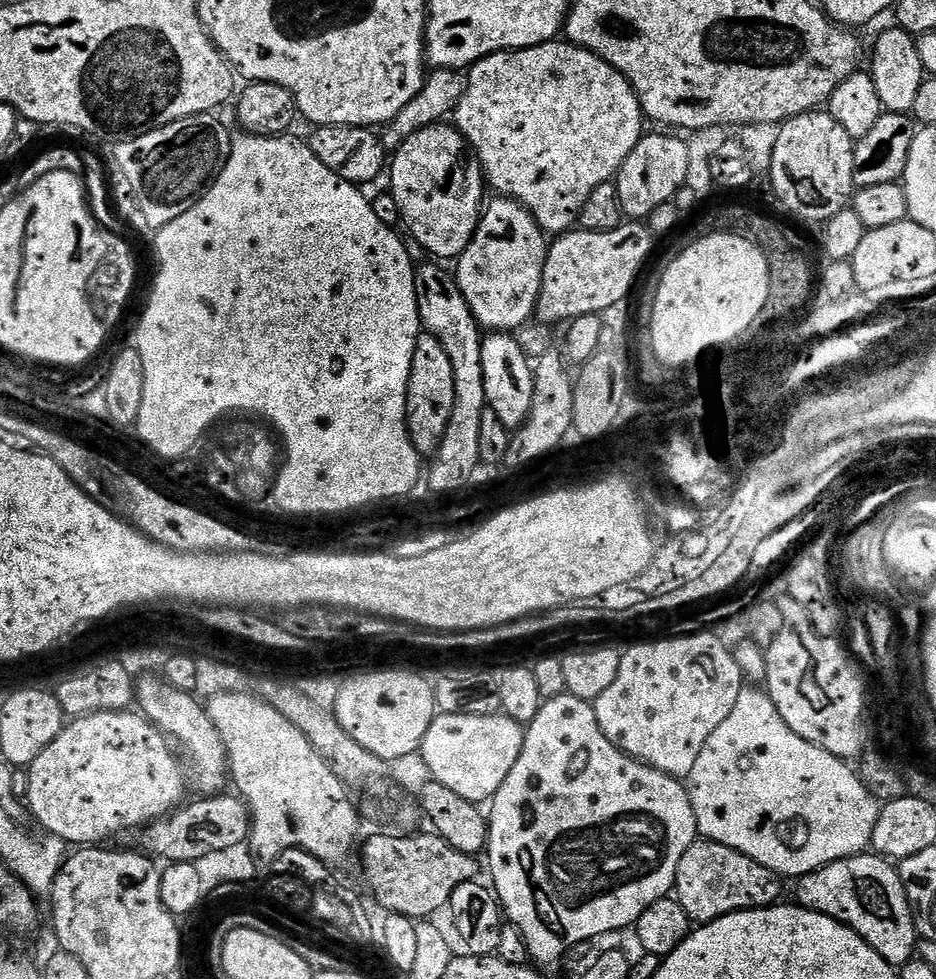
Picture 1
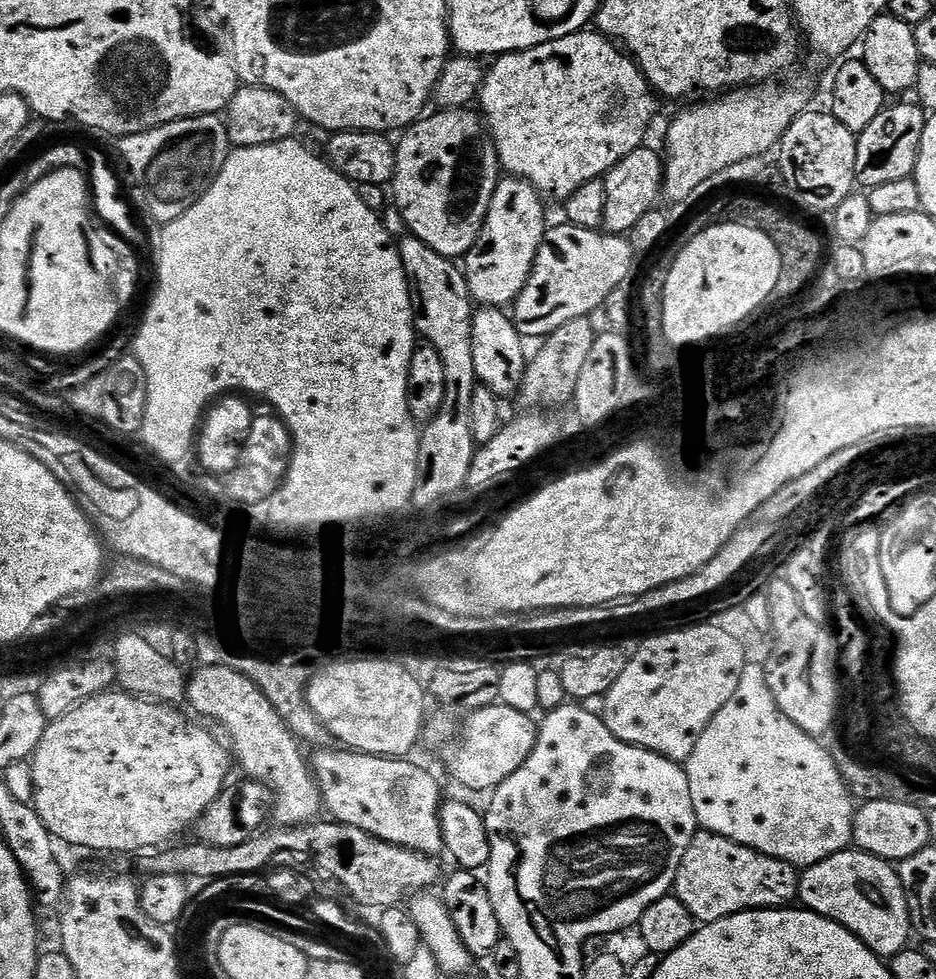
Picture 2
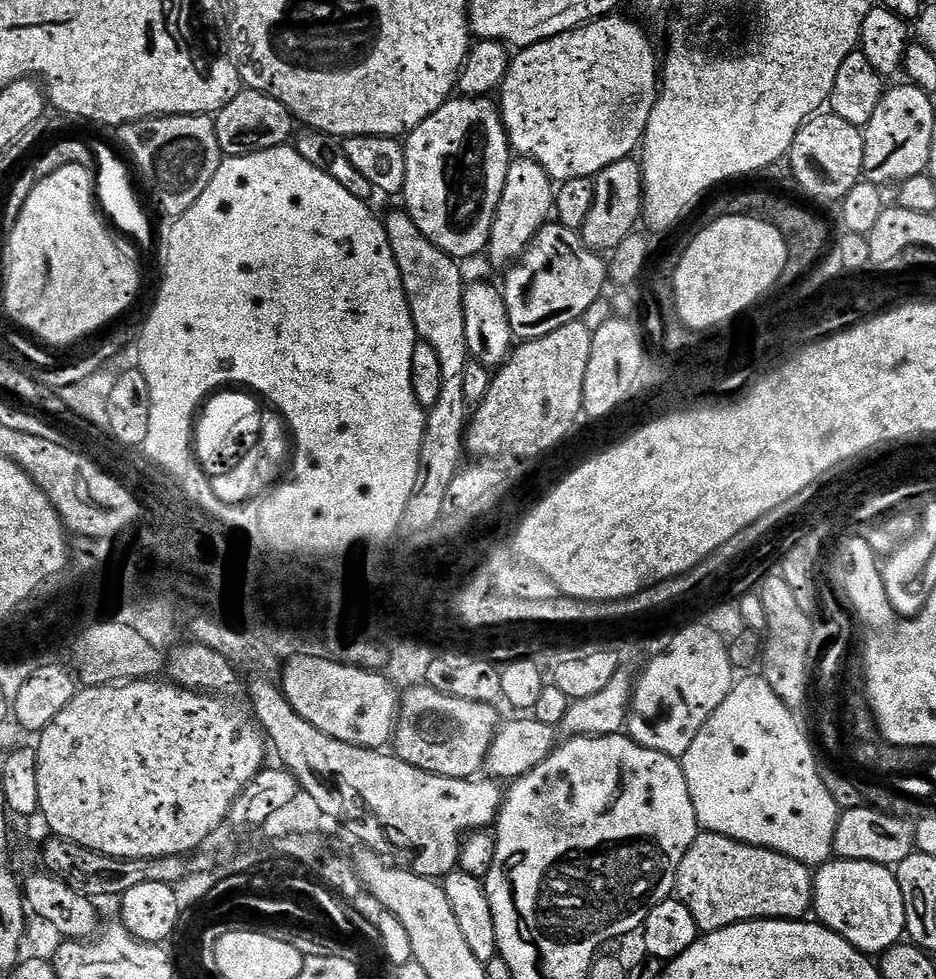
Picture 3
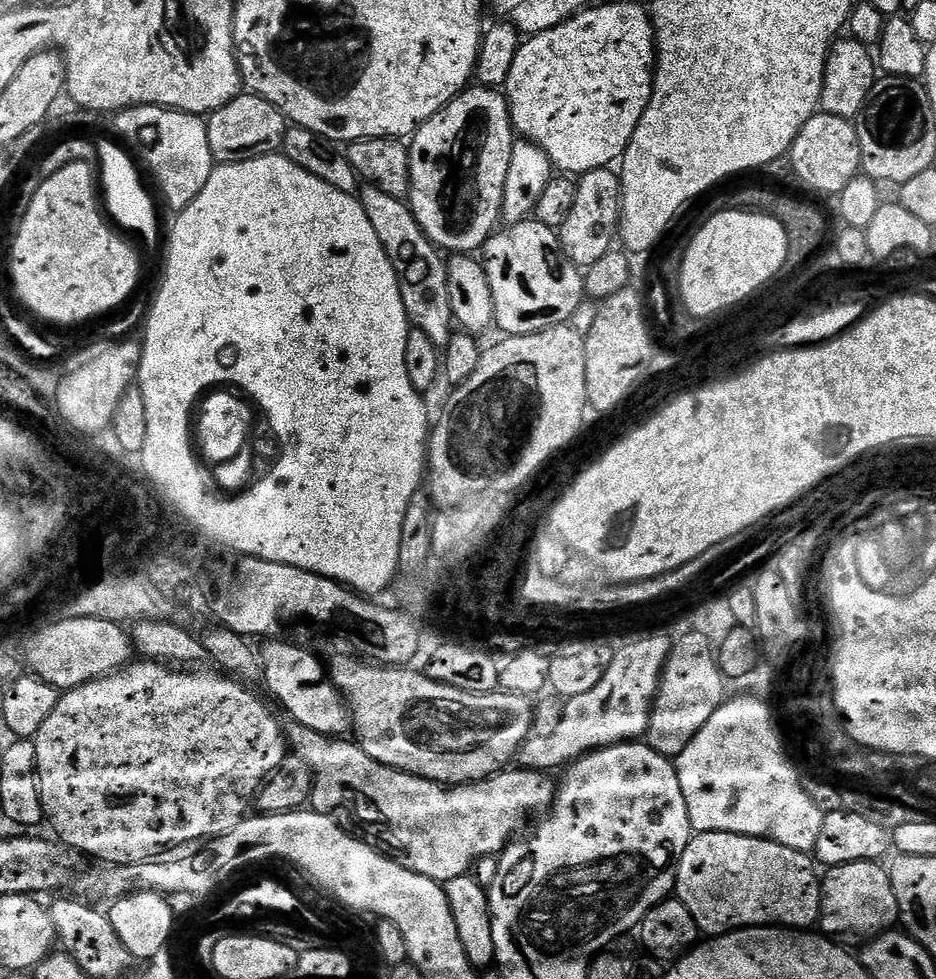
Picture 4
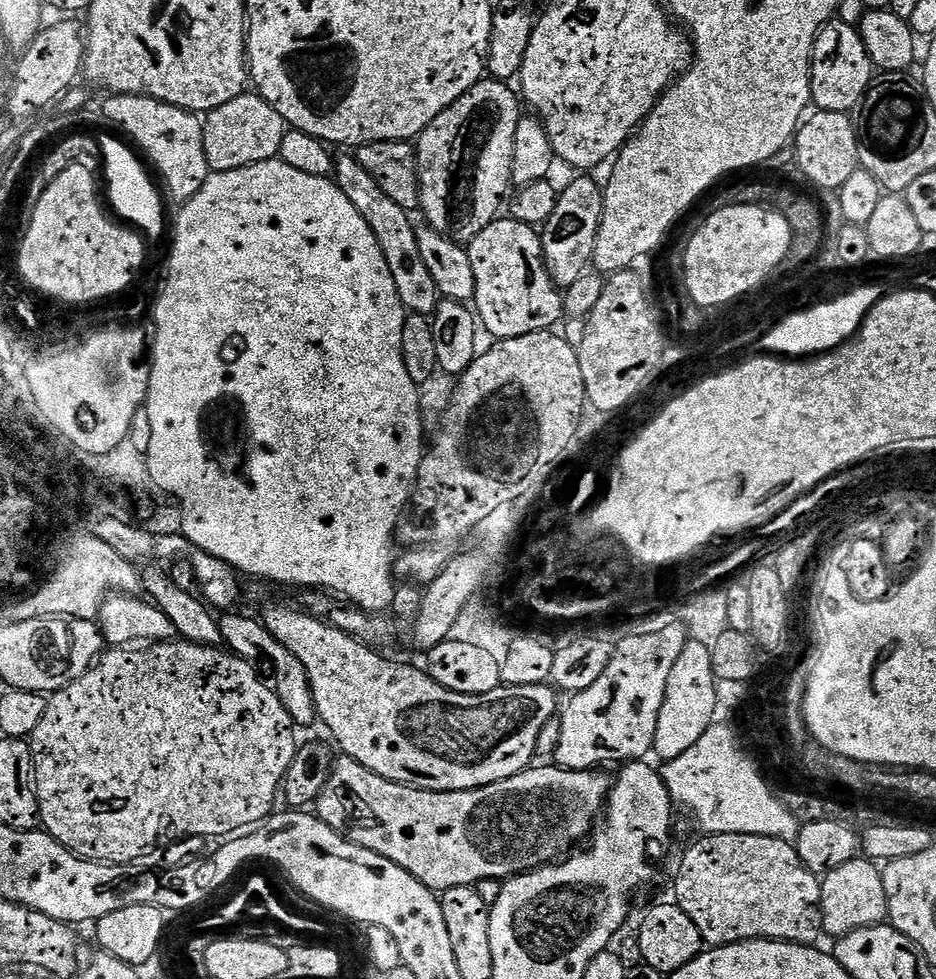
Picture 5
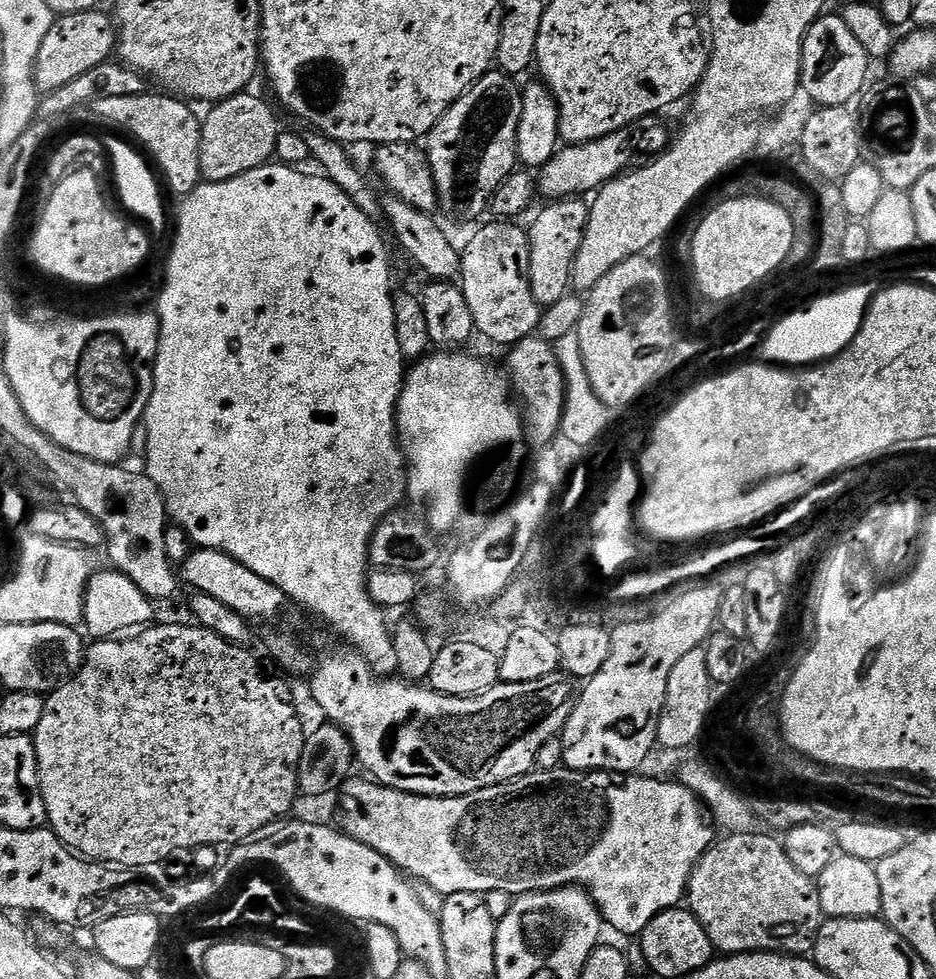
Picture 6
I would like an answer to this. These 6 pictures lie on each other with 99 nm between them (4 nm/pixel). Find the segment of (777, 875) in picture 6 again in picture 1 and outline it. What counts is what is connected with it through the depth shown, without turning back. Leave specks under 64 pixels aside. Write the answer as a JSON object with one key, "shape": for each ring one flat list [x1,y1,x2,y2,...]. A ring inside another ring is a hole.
{"shape":[[698,838,688,847,686,854,682,854,682,862,678,862,674,898,682,910,686,910,689,921,702,925,731,912,766,908,777,903,781,899,780,884,781,877,754,862,754,858,730,846]]}

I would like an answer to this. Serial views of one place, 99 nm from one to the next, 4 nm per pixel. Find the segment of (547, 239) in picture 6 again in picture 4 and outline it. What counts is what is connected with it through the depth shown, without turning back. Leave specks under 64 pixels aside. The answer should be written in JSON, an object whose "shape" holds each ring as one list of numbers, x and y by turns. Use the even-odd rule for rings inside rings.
{"shape":[[611,167,583,173,576,184,574,206,566,222,558,229,563,259,581,270,594,266,606,253,613,251,620,227,620,178]]}

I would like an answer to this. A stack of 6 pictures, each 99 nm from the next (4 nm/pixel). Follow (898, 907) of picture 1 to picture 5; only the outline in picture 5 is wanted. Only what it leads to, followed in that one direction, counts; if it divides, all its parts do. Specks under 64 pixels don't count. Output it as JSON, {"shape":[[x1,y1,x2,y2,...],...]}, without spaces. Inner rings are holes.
{"shape":[[857,858,838,866,820,882,820,905,825,937,839,938,854,930,869,928,888,920,888,903,883,871,867,858]]}

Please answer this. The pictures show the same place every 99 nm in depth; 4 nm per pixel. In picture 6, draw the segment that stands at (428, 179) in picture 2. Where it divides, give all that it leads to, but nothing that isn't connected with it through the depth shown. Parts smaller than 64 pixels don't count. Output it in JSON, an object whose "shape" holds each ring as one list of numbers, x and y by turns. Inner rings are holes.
{"shape":[[489,70,477,84,473,84,446,110,446,114,432,127,426,137,428,161,434,174,440,208,456,220,472,220,487,213,492,195,512,172,517,171,516,131,522,114,522,92,517,81,499,70]]}

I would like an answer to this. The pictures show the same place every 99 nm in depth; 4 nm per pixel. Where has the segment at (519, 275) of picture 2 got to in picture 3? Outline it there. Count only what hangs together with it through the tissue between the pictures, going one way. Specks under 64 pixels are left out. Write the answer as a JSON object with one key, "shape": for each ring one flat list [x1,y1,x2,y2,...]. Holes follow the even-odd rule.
{"shape":[[516,158,508,165,506,186,502,186,502,198,496,207,490,230,486,257,496,268,507,269,524,255,541,227,549,223,554,212,554,182,530,160]]}

